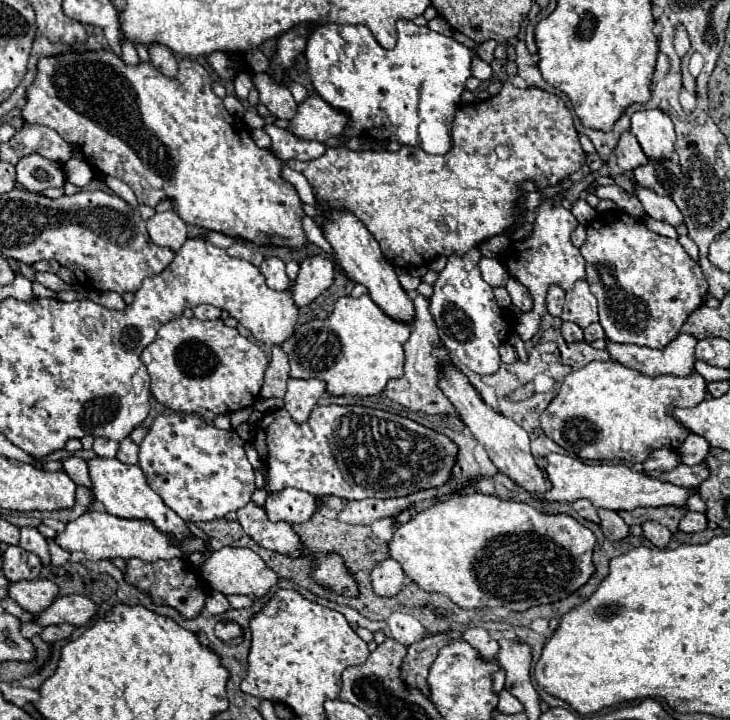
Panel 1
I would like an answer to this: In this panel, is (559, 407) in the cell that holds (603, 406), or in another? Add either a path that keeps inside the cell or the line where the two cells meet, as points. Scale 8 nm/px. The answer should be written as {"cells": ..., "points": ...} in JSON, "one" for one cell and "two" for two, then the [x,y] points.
{"cells":"one","points":[[581,409]]}

